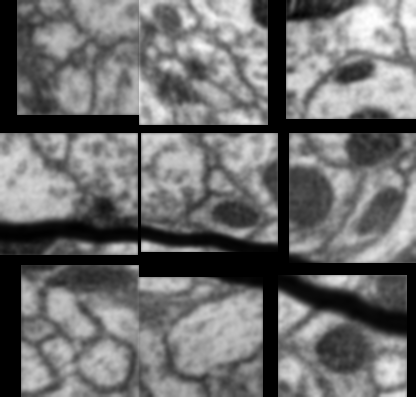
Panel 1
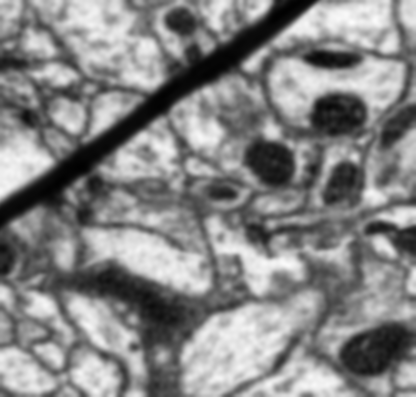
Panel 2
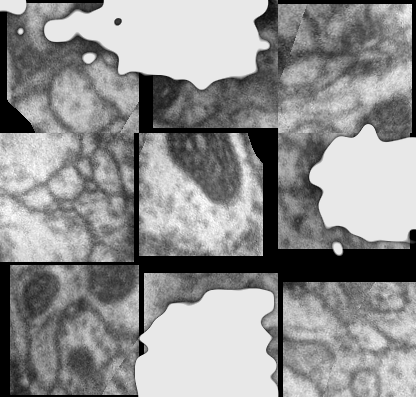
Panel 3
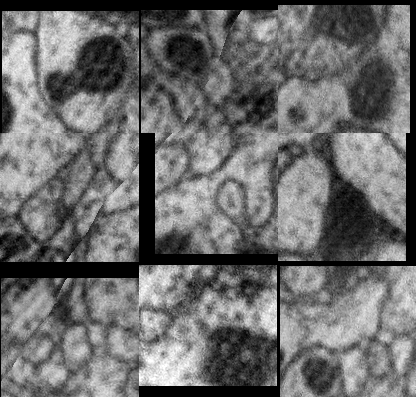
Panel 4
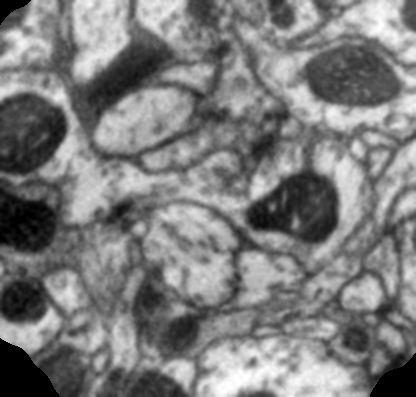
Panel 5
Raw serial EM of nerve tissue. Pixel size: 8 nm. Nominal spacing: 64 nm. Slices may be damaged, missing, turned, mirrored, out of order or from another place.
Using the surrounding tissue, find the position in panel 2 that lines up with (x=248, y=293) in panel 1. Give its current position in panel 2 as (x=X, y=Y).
(x=267, y=297)

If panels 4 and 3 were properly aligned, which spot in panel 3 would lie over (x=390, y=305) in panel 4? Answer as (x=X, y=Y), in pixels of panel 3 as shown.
(x=103, y=102)

